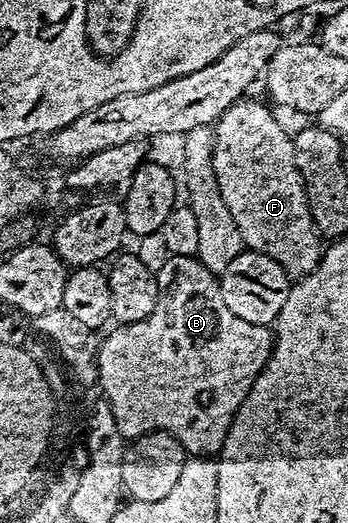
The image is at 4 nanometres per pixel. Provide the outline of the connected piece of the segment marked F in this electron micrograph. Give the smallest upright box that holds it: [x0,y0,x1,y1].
[211,101,322,277]

